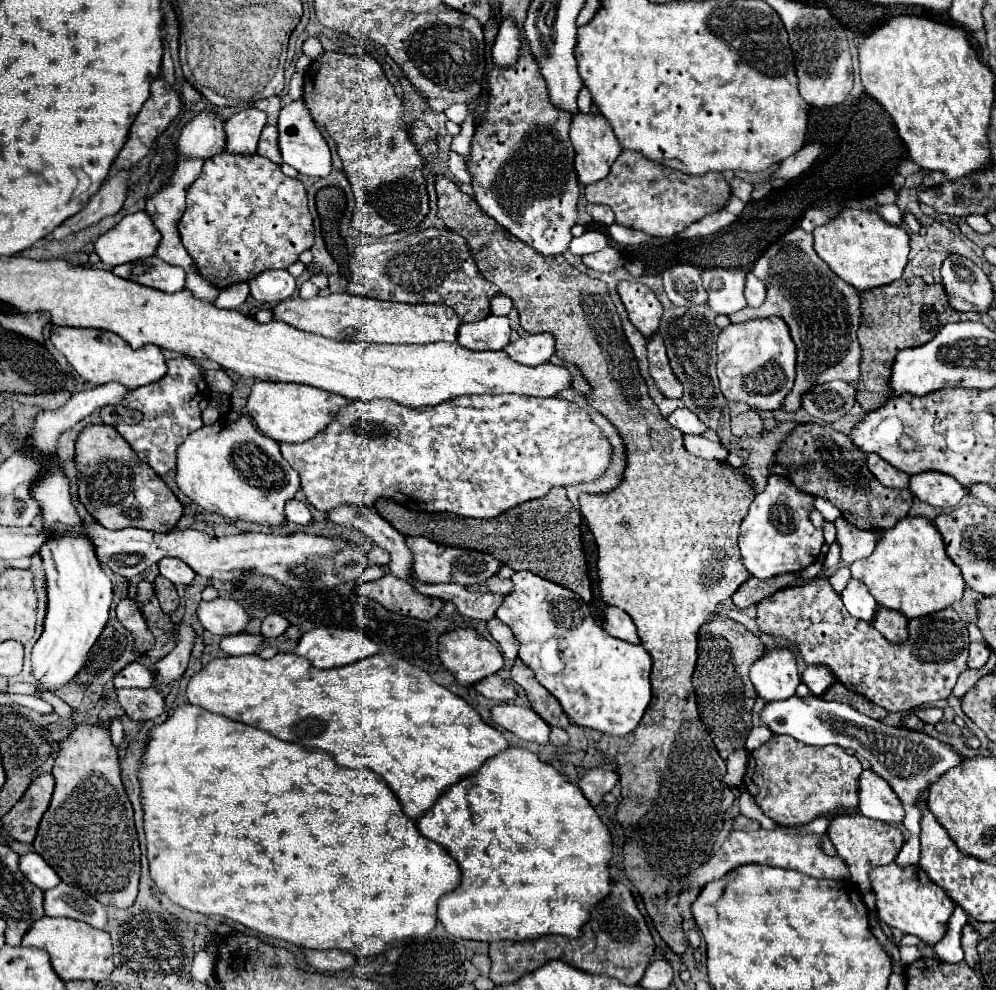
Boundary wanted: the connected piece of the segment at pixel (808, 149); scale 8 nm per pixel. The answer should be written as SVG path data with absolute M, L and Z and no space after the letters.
M813 142L813 144L807 144L803 146L797 154L789 156L785 162L781 162L779 170L773 174L773 178L785 178L785 180L791 180L791 178L797 178L801 176L805 170L809 170L809 166L823 154L823 144L819 142Z

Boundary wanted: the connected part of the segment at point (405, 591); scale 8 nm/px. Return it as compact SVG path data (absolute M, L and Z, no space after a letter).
M385 574L383 578L373 580L373 582L357 584L355 590L361 596L379 602L383 608L391 612L417 618L417 620L425 620L425 622L433 620L443 608L441 598L429 598L429 596L417 594L411 586L407 586L407 582L393 578L393 574Z

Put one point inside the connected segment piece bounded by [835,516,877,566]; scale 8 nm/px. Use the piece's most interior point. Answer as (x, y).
(855, 544)

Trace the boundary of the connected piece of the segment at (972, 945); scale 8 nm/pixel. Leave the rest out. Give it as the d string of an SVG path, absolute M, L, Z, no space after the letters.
M967 924L961 932L961 946L965 950L965 962L969 966L977 964L977 958L979 958L977 956L977 944L979 944L979 932L971 924Z

